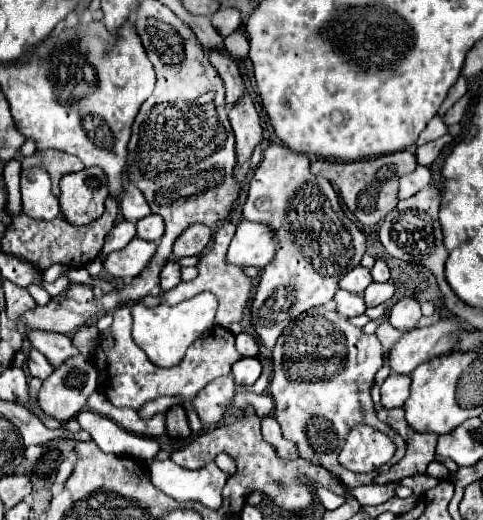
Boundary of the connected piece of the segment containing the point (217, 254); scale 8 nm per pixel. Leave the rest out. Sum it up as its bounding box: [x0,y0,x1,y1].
[162,220,252,328]

